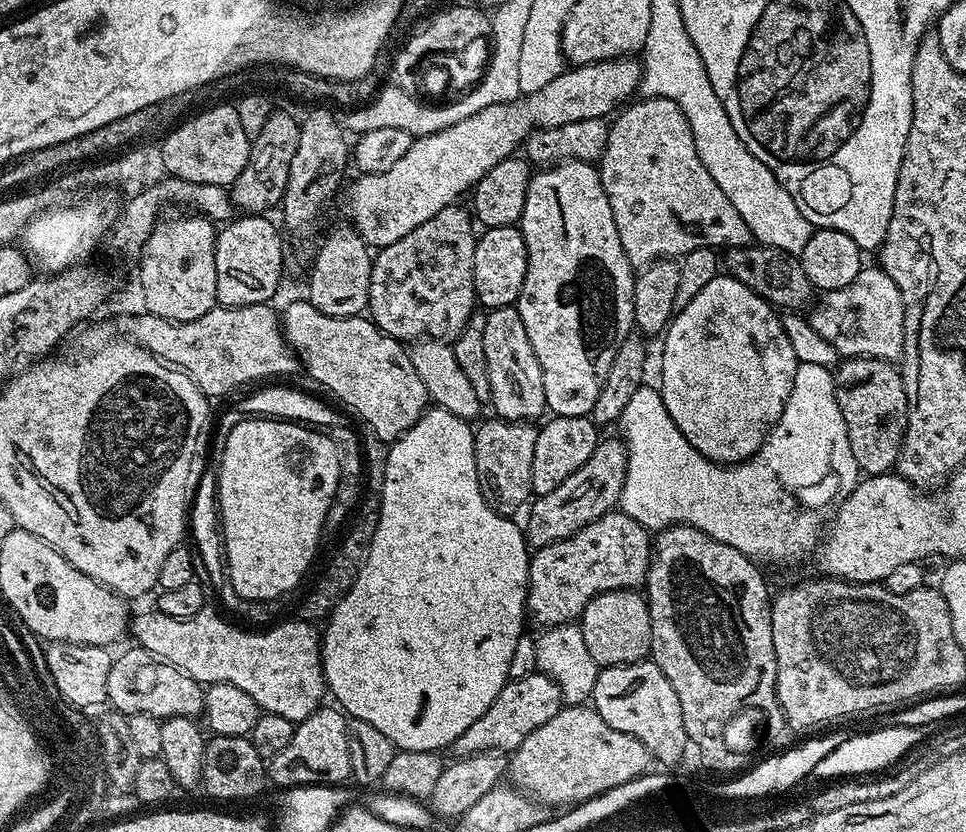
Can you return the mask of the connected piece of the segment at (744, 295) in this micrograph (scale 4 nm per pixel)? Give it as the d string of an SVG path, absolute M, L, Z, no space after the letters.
M718 274L713 280L706 282L706 286L702 286L702 290L698 290L698 294L694 294L694 298L690 298L690 302L685 308L679 309L673 315L663 333L664 353L660 356L660 381L658 381L660 397L666 410L670 410L670 418L674 418L674 426L678 426L678 430L682 430L682 434L686 434L686 442L690 442L690 446L694 446L694 450L698 450L698 454L702 454L707 460L714 461L715 464L731 466L750 459L764 444L765 436L772 431L772 427L778 422L778 418L790 398L798 361L795 358L793 347L790 346L789 339L786 338L786 331L780 325L780 319L777 309L754 290L747 288L746 285L732 276Z

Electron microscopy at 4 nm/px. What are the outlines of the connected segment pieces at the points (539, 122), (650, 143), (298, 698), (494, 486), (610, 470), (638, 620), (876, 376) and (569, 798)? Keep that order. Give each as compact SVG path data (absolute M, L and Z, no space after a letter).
M632 56L568 66L540 90L505 104L486 106L478 114L467 116L440 132L415 137L410 150L390 170L355 177L357 180L348 192L351 227L376 250L398 242L398 238L406 238L410 230L418 230L438 210L457 203L463 192L471 193L489 170L513 155L536 129L611 117L637 95L641 71L641 61Z
M650 96L637 99L611 121L598 171L602 190L606 190L606 198L610 198L610 210L614 210L614 226L618 226L622 250L626 250L626 258L633 266L651 264L661 258L679 258L695 248L724 250L746 248L753 243L750 226L742 222L742 214L734 210L718 182L710 178L710 170L702 166L690 122L686 122L686 114L678 102L670 102L670 98Z
M149 610L140 612L137 616L135 613L131 617L130 636L150 655L166 661L167 664L173 664L178 670L197 680L201 686L229 684L238 686L238 690L246 690L246 694L250 694L250 698L258 702L261 713L282 714L282 718L299 722L320 709L326 700L326 685L324 660L320 657L322 636L315 623L293 618L263 630L249 630L244 626L235 628L231 624L233 621L228 620L223 620L218 613L211 610L194 614L194 618L170 618L161 612Z
M491 419L474 432L480 492L488 499L488 504L494 511L503 516L512 516L520 507L523 509L533 495L534 442L538 428L532 422Z
M601 439L596 445L594 454L557 486L550 490L550 494L536 496L531 501L528 512L528 524L526 523L526 539L533 549L541 548L547 544L553 544L559 540L570 538L582 530L590 522L602 518L602 514L613 511L620 500L620 495L626 492L626 485L630 480L630 465L628 451L624 448L623 439Z
M623 588L590 598L578 623L582 639L586 641L586 650L590 650L590 658L594 658L597 669L649 659L652 650L652 619L648 601L639 591Z
M850 356L839 361L834 375L838 410L842 410L842 418L846 421L846 434L850 438L850 450L854 450L854 462L858 462L864 476L883 476L891 473L895 469L908 425L906 386L900 376L899 367L890 360Z
M573 704L571 706L561 707L558 714L554 714L554 718L550 718L550 722L546 722L546 726L538 726L538 730L534 730L534 734L530 734L530 738L526 738L526 742L522 742L522 746L518 746L516 751L510 756L510 776L512 772L511 783L515 785L521 792L527 794L535 801L540 801L543 804L551 806L573 806L583 803L585 800L590 800L598 795L602 795L608 790L614 789L616 786L622 786L623 783L630 782L632 779L638 779L639 776L645 775L649 771L648 756L650 749L643 744L637 736L632 736L623 727L611 728L613 725L609 721L604 720L597 714L595 707L585 706L584 704Z

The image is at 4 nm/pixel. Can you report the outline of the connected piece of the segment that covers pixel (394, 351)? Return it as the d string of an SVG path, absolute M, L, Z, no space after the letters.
M300 298L282 312L282 327L289 346L296 353L302 368L305 368L322 387L333 392L348 408L353 408L368 423L368 428L380 440L391 442L399 440L401 434L410 430L414 422L429 407L430 401L422 378L414 370L405 345L388 336L367 315L334 318L327 316L309 304L307 299Z

